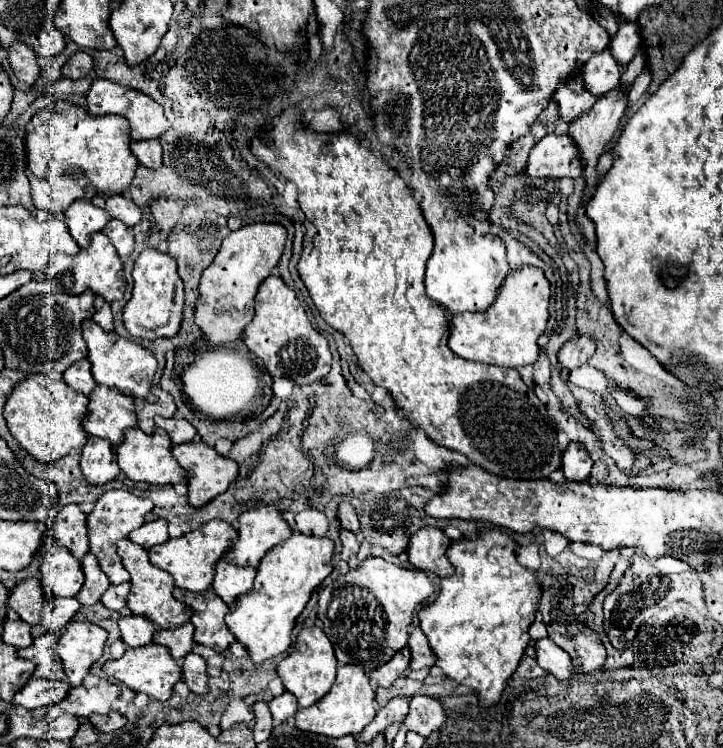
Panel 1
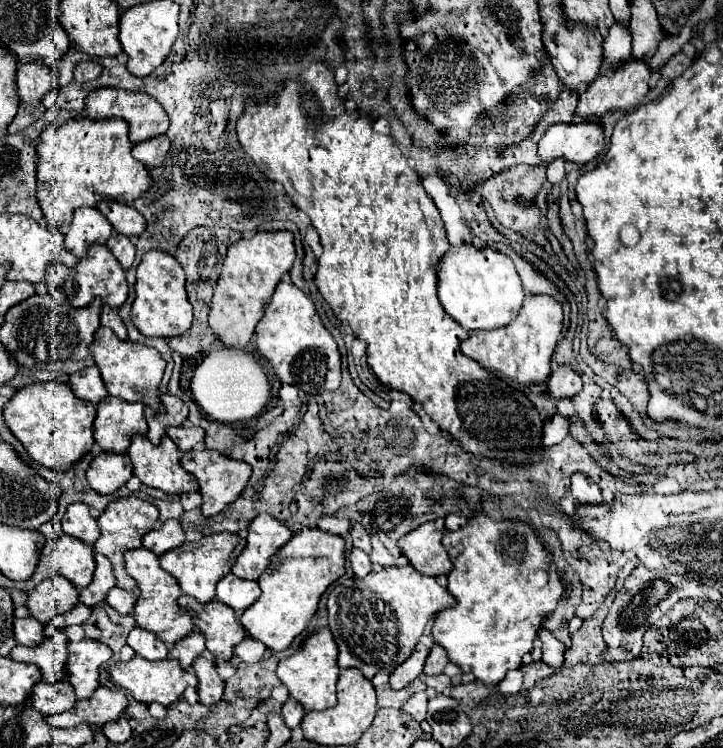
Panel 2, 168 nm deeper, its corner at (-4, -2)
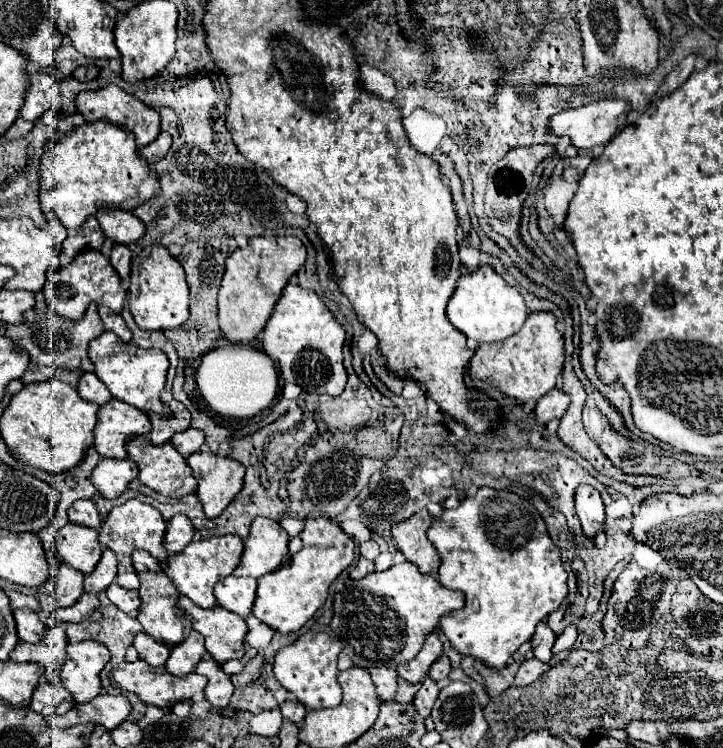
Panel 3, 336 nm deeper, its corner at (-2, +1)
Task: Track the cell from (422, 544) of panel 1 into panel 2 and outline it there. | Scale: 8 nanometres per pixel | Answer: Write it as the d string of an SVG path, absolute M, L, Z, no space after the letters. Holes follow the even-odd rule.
M433 521L423 523L409 535L399 539L399 547L403 555L409 557L409 563L425 575L441 575L449 573L453 569L451 559L441 543L443 531L435 527Z

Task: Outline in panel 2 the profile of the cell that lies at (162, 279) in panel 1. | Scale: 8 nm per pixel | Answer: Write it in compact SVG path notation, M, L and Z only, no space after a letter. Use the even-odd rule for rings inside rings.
M149 251L137 267L135 301L131 307L133 325L147 337L177 337L191 327L191 303L185 291L185 273L177 259L163 251Z

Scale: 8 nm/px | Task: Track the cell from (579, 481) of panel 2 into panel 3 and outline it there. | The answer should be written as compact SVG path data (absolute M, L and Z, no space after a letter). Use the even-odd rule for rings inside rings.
M579 486L575 494L575 508L583 524L583 534L593 540L597 536L595 524L605 522L605 506L599 492L591 486Z

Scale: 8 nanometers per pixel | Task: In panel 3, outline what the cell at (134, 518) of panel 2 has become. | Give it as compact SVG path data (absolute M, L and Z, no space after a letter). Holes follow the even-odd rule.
M127 500L123 506L115 506L107 520L103 522L101 530L99 530L99 542L103 546L107 546L109 550L113 550L117 554L117 584L127 588L127 590L137 590L139 588L139 578L135 574L135 568L131 564L131 552L135 548L143 548L147 552L151 552L155 558L167 558L169 552L163 548L163 536L167 532L167 522L163 520L163 516L159 514L157 508L141 502L141 500Z

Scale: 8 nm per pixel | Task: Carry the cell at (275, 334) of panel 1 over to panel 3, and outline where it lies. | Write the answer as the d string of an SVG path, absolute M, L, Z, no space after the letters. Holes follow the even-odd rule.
M287 284L279 298L265 330L263 350L279 366L285 382L301 386L309 394L341 396L347 384L347 370L343 366L345 330L323 304L323 300L307 288Z

